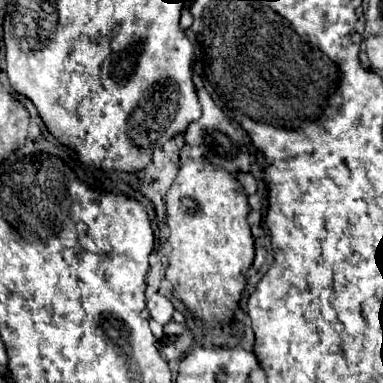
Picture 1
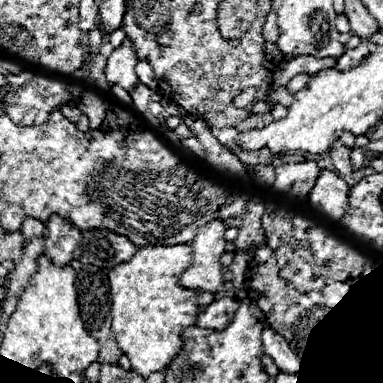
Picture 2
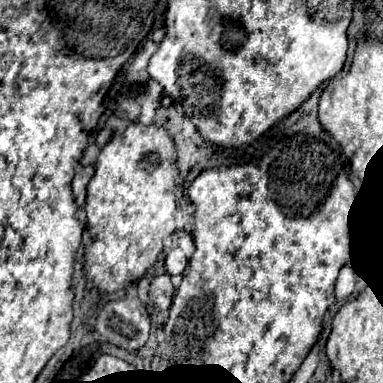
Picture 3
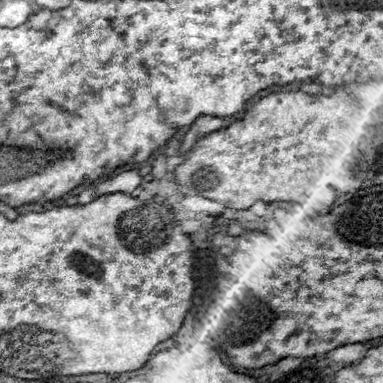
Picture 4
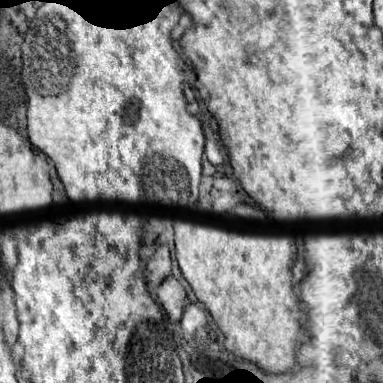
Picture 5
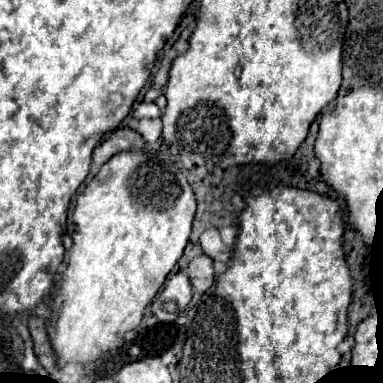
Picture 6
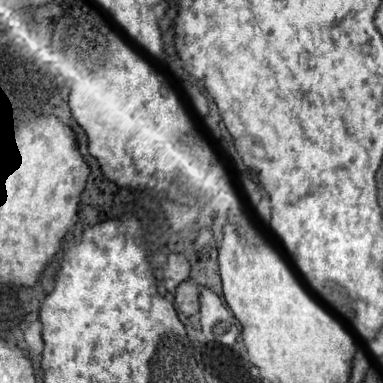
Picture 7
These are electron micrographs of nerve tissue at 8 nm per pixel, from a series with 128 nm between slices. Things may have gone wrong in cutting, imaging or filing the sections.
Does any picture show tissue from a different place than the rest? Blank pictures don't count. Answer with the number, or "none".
2

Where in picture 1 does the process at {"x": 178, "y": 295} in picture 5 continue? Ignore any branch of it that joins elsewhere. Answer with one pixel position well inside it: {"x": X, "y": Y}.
{"x": 177, "y": 339}

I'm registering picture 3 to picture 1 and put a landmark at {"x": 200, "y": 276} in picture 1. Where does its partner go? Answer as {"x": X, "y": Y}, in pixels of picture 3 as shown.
{"x": 134, "y": 223}

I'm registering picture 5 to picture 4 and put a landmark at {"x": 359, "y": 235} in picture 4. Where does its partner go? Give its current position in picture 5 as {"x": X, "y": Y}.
{"x": 141, "y": 341}

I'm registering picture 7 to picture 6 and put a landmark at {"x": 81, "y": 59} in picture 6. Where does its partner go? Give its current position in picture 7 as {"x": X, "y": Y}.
{"x": 292, "y": 102}

